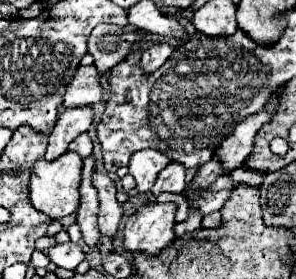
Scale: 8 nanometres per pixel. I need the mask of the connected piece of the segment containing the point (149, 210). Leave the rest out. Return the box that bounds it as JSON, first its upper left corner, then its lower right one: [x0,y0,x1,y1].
[123,203,175,255]

